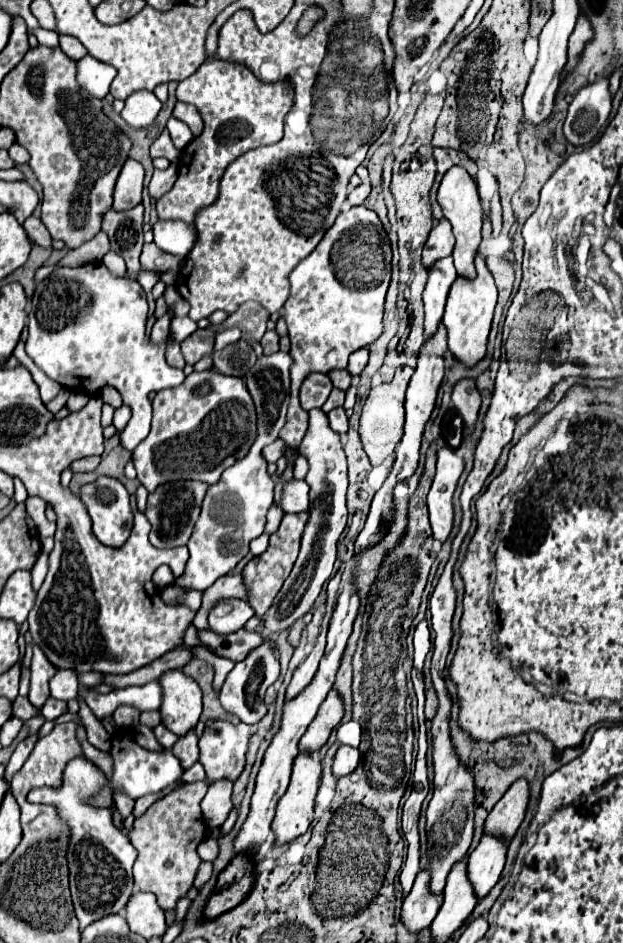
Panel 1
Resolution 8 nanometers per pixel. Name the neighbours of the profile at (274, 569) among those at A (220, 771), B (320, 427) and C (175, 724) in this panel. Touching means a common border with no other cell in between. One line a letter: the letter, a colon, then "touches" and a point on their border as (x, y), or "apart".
A: apart
B: touches (292, 566)
C: apart

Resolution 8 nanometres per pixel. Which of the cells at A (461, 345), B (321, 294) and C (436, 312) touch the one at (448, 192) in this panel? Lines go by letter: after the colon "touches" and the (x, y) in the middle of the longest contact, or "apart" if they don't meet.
A: touches (474, 267)
B: apart
C: touches (453, 265)

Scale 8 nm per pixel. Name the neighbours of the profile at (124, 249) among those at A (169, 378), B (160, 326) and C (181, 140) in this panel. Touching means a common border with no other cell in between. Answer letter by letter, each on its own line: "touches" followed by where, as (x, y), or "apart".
A: touches (131, 279)
B: apart
C: apart

